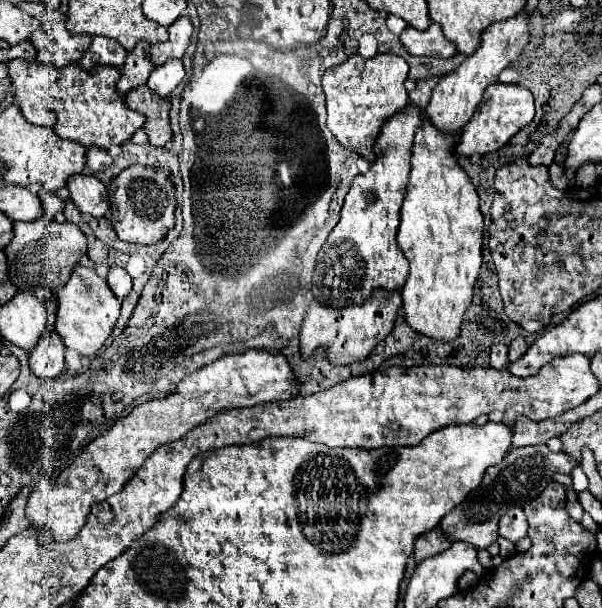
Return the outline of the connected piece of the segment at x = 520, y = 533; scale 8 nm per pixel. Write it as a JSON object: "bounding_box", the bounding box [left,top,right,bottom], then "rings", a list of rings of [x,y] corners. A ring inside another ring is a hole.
{"bounding_box":[499,506,527,542],"rings":[[[511,506],[505,516],[499,520],[499,534],[511,542],[517,542],[527,536],[527,518],[521,506]]]}

